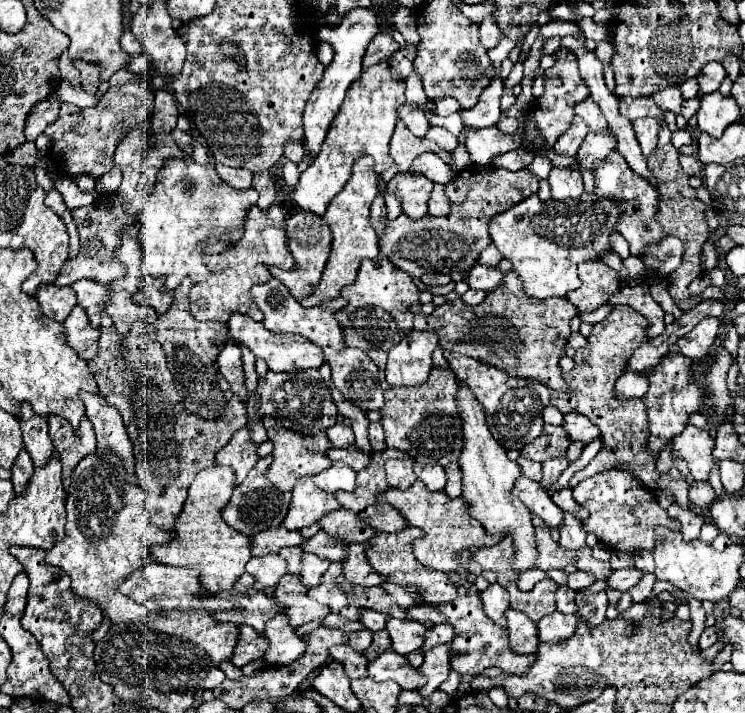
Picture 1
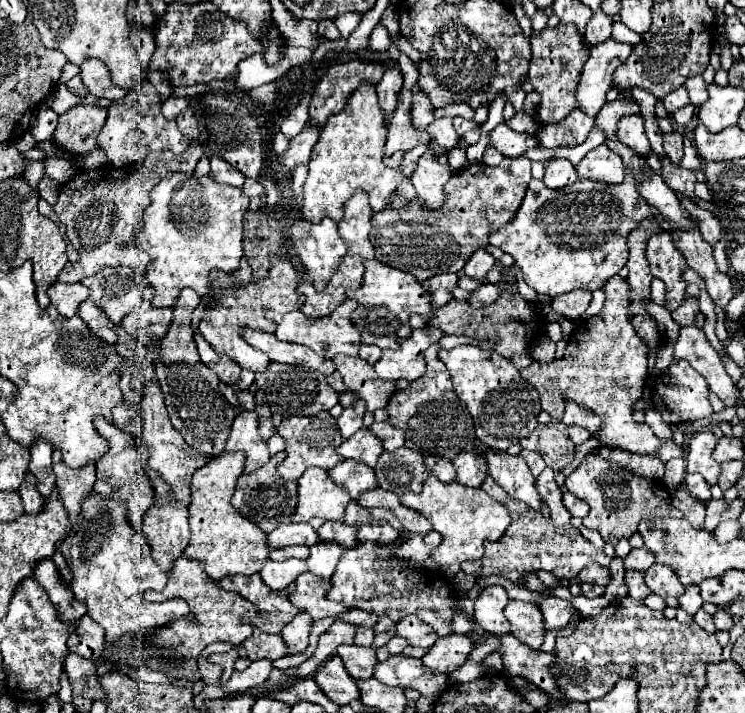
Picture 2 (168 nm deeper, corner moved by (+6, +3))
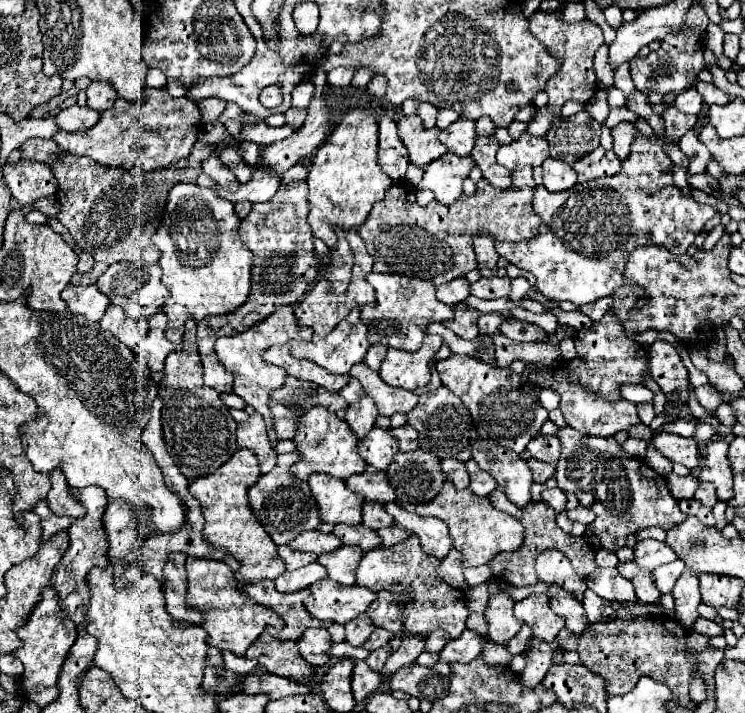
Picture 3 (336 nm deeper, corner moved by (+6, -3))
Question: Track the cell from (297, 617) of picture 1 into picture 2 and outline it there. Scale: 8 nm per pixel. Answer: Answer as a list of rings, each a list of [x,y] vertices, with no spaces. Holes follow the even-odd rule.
[[[303,572],[297,582],[295,582],[295,592],[289,596],[291,604],[297,606],[299,610],[307,612],[313,620],[319,618],[327,618],[327,616],[341,616],[345,612],[349,612],[349,608],[345,604],[333,602],[327,598],[329,592],[329,580],[317,578],[311,572]]]

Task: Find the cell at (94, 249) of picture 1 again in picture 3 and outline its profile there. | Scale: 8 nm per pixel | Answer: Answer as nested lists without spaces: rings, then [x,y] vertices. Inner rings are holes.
[[[29,138],[21,146],[21,158],[25,160],[47,162],[49,154],[55,152],[63,154],[61,164],[51,168],[59,182],[57,200],[61,204],[61,212],[57,214],[57,220],[75,238],[75,244],[95,258],[95,264],[89,272],[71,276],[73,286],[95,284],[97,278],[115,262],[157,262],[159,252],[151,244],[151,236],[157,230],[157,224],[161,222],[161,212],[169,188],[173,188],[173,184],[177,182],[195,182],[201,174],[203,160],[211,156],[209,146],[197,142],[187,158],[153,172],[141,172],[139,168],[109,168],[97,164],[91,158],[69,156],[63,150],[59,150],[53,140]]]

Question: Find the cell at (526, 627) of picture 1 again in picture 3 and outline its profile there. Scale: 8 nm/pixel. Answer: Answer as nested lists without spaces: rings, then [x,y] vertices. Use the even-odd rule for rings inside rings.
[[[531,594],[521,602],[515,602],[515,618],[533,630],[533,638],[539,642],[553,642],[565,622],[549,608],[547,594]]]

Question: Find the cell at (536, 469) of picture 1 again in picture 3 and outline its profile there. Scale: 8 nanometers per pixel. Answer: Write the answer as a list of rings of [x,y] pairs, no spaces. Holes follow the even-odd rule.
[[[529,458],[527,460],[531,472],[533,472],[533,480],[539,482],[539,484],[545,484],[549,480],[549,476],[555,472],[555,468],[551,464],[545,464],[541,460],[535,460],[535,458]]]

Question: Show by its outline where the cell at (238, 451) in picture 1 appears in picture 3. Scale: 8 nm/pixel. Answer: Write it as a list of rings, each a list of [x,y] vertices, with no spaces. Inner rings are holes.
[[[257,412],[253,416],[249,416],[247,422],[237,424],[237,446],[251,450],[259,458],[261,474],[271,472],[271,468],[277,462],[277,454],[271,448],[263,416]]]

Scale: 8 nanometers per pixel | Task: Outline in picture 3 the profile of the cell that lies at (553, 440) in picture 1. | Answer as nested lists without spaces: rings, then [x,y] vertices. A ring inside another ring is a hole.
[[[537,436],[527,444],[527,452],[537,460],[557,466],[561,458],[561,440],[557,436]]]

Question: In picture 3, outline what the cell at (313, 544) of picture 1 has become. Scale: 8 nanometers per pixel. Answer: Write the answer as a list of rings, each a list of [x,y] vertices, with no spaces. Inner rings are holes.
[[[337,524],[333,528],[333,534],[343,542],[343,544],[351,544],[351,546],[361,546],[363,552],[369,552],[377,546],[381,546],[381,538],[377,536],[375,530],[369,528],[361,528],[361,526],[345,526],[345,524]]]

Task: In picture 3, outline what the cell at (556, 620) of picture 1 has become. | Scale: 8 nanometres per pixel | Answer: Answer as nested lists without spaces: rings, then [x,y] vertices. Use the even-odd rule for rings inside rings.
[[[559,592],[555,598],[551,598],[551,610],[565,620],[565,628],[573,634],[581,634],[589,626],[583,604],[577,602],[569,592]]]

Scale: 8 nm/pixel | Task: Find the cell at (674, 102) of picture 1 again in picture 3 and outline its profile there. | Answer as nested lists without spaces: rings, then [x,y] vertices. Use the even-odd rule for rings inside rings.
[[[693,88],[681,92],[681,96],[675,96],[673,106],[685,114],[699,114],[701,112],[701,96],[697,96],[697,92],[693,92]]]

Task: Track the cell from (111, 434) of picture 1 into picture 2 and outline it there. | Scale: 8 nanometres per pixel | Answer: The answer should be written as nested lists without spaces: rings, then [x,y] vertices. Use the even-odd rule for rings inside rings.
[[[101,416],[95,420],[95,428],[111,444],[111,448],[97,462],[97,482],[95,482],[93,490],[105,498],[117,498],[117,500],[125,502],[127,520],[131,522],[131,526],[137,532],[141,532],[141,518],[145,518],[145,510],[149,510],[149,506],[153,506],[153,486],[151,486],[149,478],[145,476],[145,470],[137,456],[135,438],[123,430],[117,430],[109,422],[105,422],[105,418],[101,418]]]

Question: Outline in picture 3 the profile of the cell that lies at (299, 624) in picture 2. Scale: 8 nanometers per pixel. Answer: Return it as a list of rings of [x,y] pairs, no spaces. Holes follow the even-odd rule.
[[[321,626],[319,628],[307,628],[303,632],[303,636],[297,640],[301,658],[313,666],[321,666],[327,662],[325,652],[329,650],[329,644],[331,644],[331,638],[329,638],[327,630]]]

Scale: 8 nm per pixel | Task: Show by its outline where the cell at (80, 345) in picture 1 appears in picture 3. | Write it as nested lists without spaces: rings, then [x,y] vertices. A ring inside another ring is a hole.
[[[109,306],[103,314],[103,318],[99,320],[99,324],[103,330],[109,330],[117,340],[121,340],[131,350],[139,344],[141,336],[145,336],[145,332],[149,332],[147,320],[141,320],[141,330],[139,330],[137,328],[139,322],[129,320],[125,316],[125,312],[121,312],[121,308],[117,308],[117,306]]]

